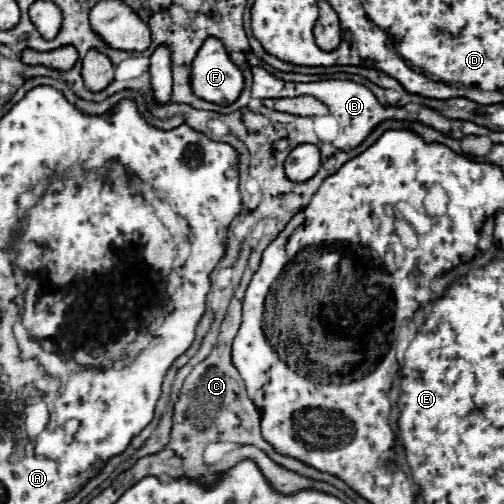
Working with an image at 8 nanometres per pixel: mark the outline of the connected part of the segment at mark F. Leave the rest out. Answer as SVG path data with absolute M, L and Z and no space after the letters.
M208 38L192 62L192 92L208 102L226 106L236 102L242 92L242 72L230 62L224 46L216 38Z

